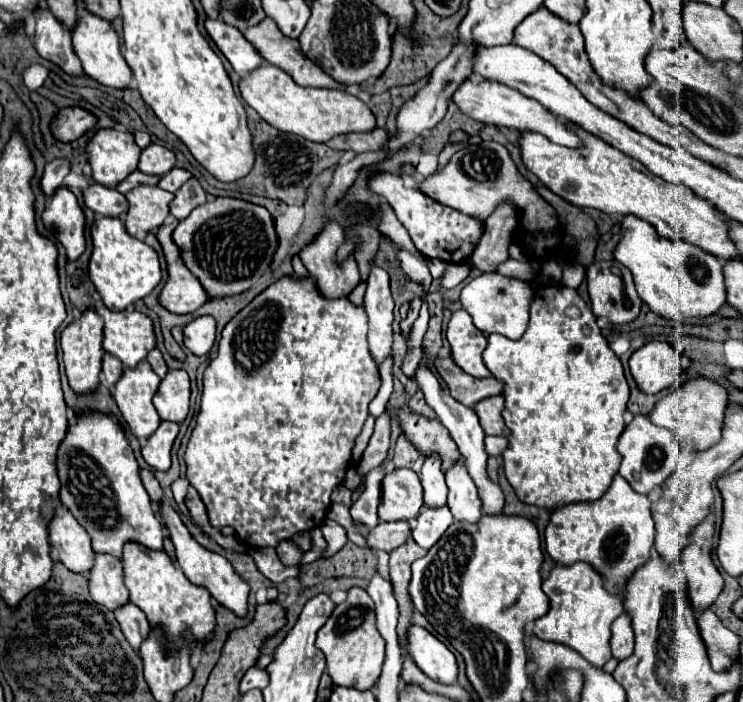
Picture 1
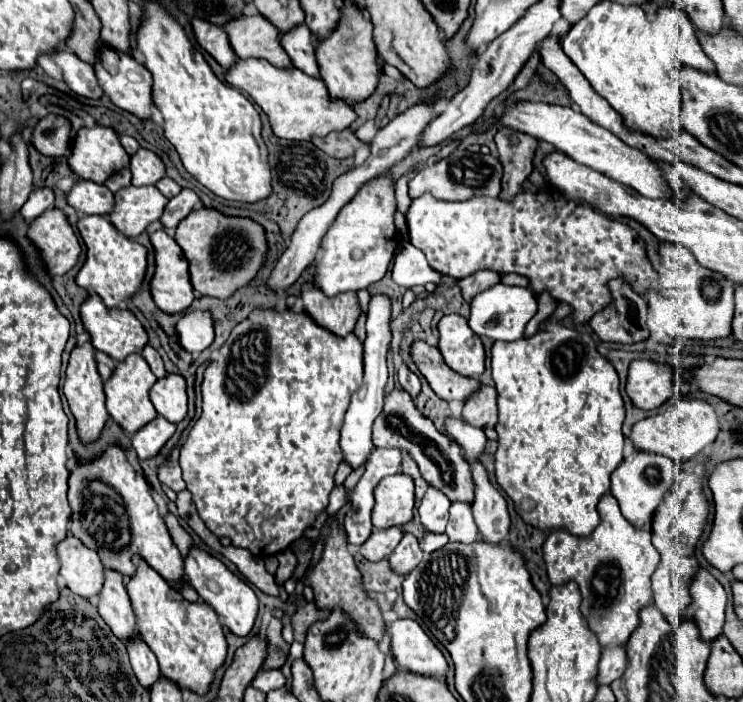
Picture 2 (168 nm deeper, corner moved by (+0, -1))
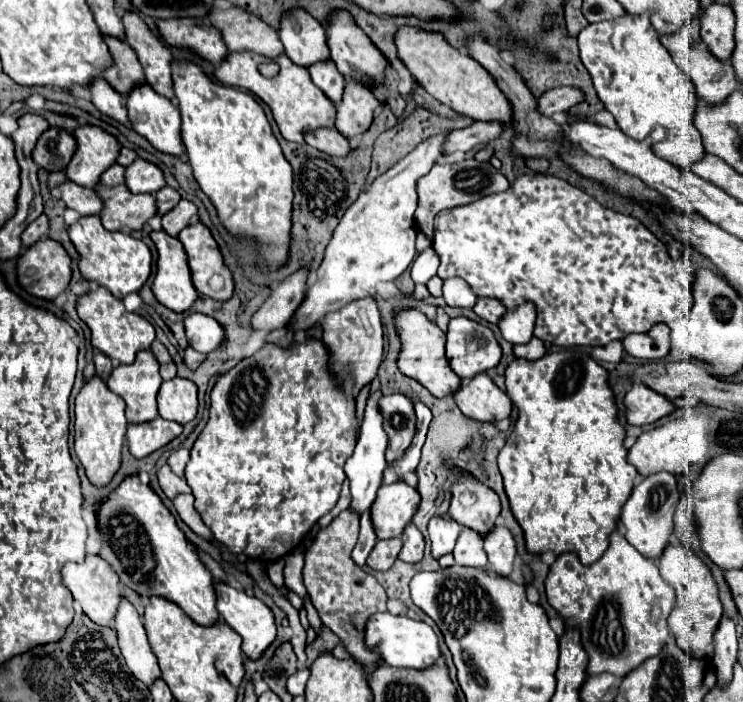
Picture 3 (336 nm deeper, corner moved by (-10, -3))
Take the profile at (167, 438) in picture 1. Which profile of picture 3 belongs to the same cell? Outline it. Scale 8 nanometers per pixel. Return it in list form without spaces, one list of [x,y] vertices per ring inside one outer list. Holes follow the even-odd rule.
[[[162,417],[148,421],[148,423],[140,423],[140,425],[128,425],[128,447],[130,453],[136,459],[144,459],[150,453],[154,453],[156,449],[168,445],[172,439],[176,439],[182,433],[182,425],[174,423],[174,421],[166,421]]]

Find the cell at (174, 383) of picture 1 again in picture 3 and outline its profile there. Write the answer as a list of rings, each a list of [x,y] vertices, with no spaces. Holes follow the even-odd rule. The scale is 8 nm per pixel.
[[[174,377],[162,383],[158,391],[158,411],[160,417],[186,425],[196,417],[198,409],[198,389],[190,379]]]

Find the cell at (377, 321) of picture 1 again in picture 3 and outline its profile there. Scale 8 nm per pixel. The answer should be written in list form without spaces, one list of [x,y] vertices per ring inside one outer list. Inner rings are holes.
[[[380,389],[370,393],[370,397],[366,401],[366,409],[364,409],[364,419],[362,419],[362,425],[360,425],[360,437],[358,437],[356,449],[344,463],[344,473],[350,479],[350,491],[352,491],[350,509],[354,509],[358,513],[368,509],[372,505],[372,501],[376,499],[376,491],[378,491],[380,481],[382,481],[382,471],[386,467],[384,451],[386,451],[386,445],[388,445],[388,435],[386,435],[386,431],[382,427],[382,411],[378,407],[380,399],[382,399]]]

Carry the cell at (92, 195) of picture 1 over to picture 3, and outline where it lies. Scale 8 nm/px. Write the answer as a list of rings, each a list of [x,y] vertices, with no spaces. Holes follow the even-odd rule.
[[[72,181],[60,185],[60,199],[66,203],[66,207],[78,211],[80,215],[100,215],[102,211],[100,195],[94,189],[80,187]]]

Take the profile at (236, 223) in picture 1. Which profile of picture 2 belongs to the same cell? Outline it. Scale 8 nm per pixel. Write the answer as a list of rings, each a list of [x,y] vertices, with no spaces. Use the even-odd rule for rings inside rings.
[[[204,207],[192,211],[188,217],[184,217],[184,221],[180,221],[180,225],[176,227],[176,237],[174,239],[182,247],[184,257],[190,265],[190,283],[194,285],[194,289],[200,295],[218,297],[218,299],[226,299],[226,297],[234,295],[240,287],[248,285],[256,277],[258,269],[262,267],[264,255],[268,251],[264,229],[258,223],[254,223],[252,219],[224,217],[222,213],[218,213],[214,209],[204,209]]]

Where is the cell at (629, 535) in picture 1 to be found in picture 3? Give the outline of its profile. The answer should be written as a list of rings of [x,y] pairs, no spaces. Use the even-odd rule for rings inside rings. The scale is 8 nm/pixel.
[[[616,527],[614,533],[610,535],[610,545],[606,553],[592,565],[582,565],[576,553],[558,555],[546,577],[546,597],[550,605],[564,617],[566,625],[570,623],[570,627],[580,629],[582,645],[590,657],[588,659],[590,675],[608,671],[618,677],[624,677],[630,669],[638,667],[648,657],[658,655],[662,645],[668,641],[670,631],[666,617],[674,607],[674,589],[668,583],[664,583],[654,559],[644,557],[630,543],[626,543],[624,531],[620,527]]]

